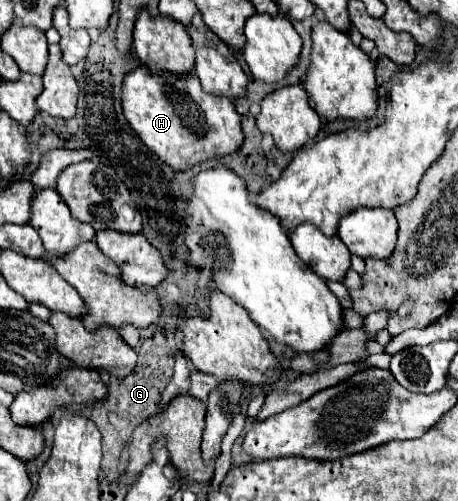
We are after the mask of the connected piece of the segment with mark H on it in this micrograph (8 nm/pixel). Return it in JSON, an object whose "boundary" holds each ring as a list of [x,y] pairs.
{"boundary":[[[144,64],[126,72],[122,82],[122,110],[130,128],[144,144],[174,170],[186,170],[198,162],[232,154],[240,148],[244,134],[232,100],[202,90],[194,74],[152,74]]]}

